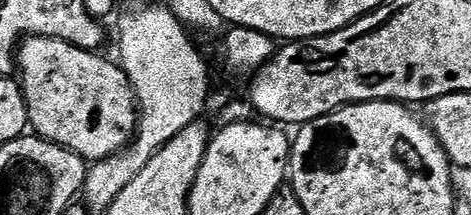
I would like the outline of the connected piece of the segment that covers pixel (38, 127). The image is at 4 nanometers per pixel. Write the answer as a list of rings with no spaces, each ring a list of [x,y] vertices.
[[[26,37],[19,45],[19,80],[21,82],[21,92],[25,95],[25,102],[29,108],[29,123],[32,132],[36,136],[44,137],[46,141],[54,141],[56,145],[62,145],[64,149],[69,149],[75,155],[84,157],[86,162],[101,161],[105,157],[111,156],[112,153],[117,153],[125,148],[127,144],[127,135],[132,134],[137,128],[137,103],[133,96],[133,84],[127,79],[124,69],[116,60],[108,61],[105,57],[100,57],[102,54],[97,51],[88,49],[80,49],[66,41],[60,41],[54,37]]]

